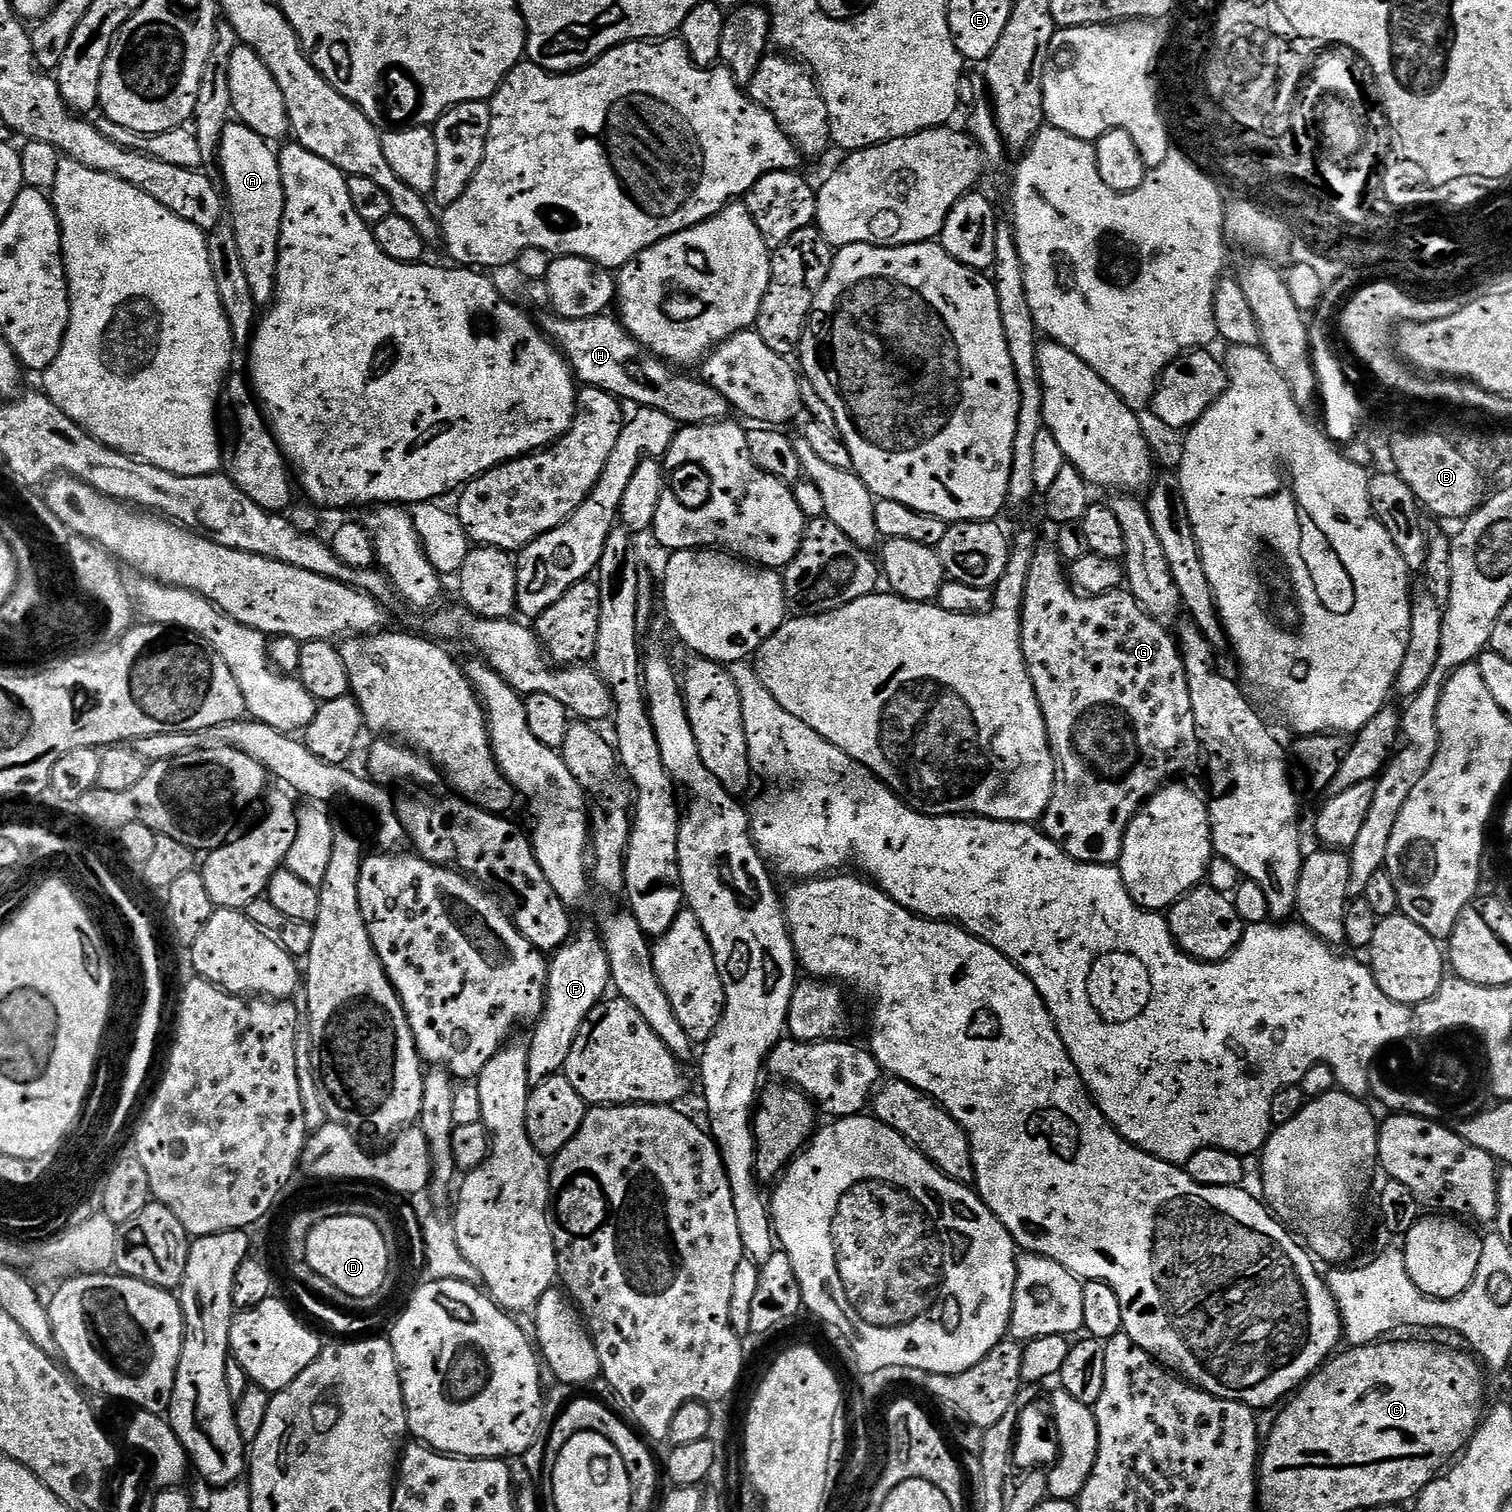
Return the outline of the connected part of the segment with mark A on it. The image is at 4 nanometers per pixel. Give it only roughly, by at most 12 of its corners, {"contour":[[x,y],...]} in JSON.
{"contour":[[245,124],[218,141],[222,188],[257,305],[276,299],[284,187]]}

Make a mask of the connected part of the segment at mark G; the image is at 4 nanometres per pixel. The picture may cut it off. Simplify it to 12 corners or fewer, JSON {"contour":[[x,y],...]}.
{"contour":[[1037,547],[1022,654],[1042,831],[1115,865],[1202,760],[1173,633]]}

